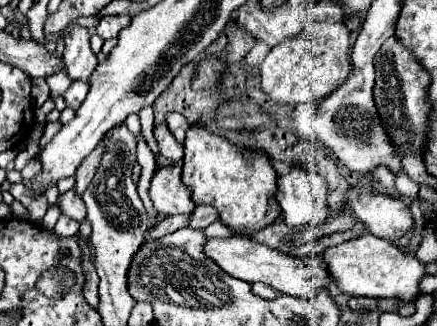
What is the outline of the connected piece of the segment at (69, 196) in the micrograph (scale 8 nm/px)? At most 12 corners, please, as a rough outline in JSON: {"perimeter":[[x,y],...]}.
{"perimeter":[[74,189],[60,193],[58,207],[70,219],[86,219],[84,201]]}

